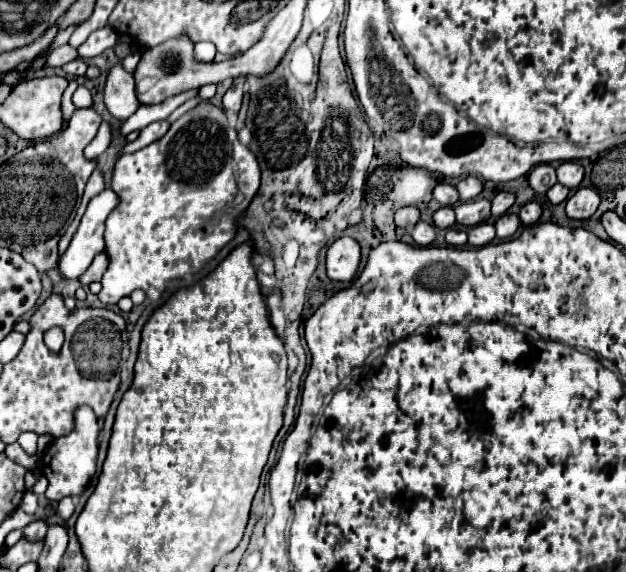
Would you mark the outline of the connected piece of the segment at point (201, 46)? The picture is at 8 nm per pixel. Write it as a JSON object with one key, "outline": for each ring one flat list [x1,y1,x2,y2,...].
{"outline":[[198,42,194,52,196,52,194,60,198,60,198,62,214,62,217,50,212,42]]}

